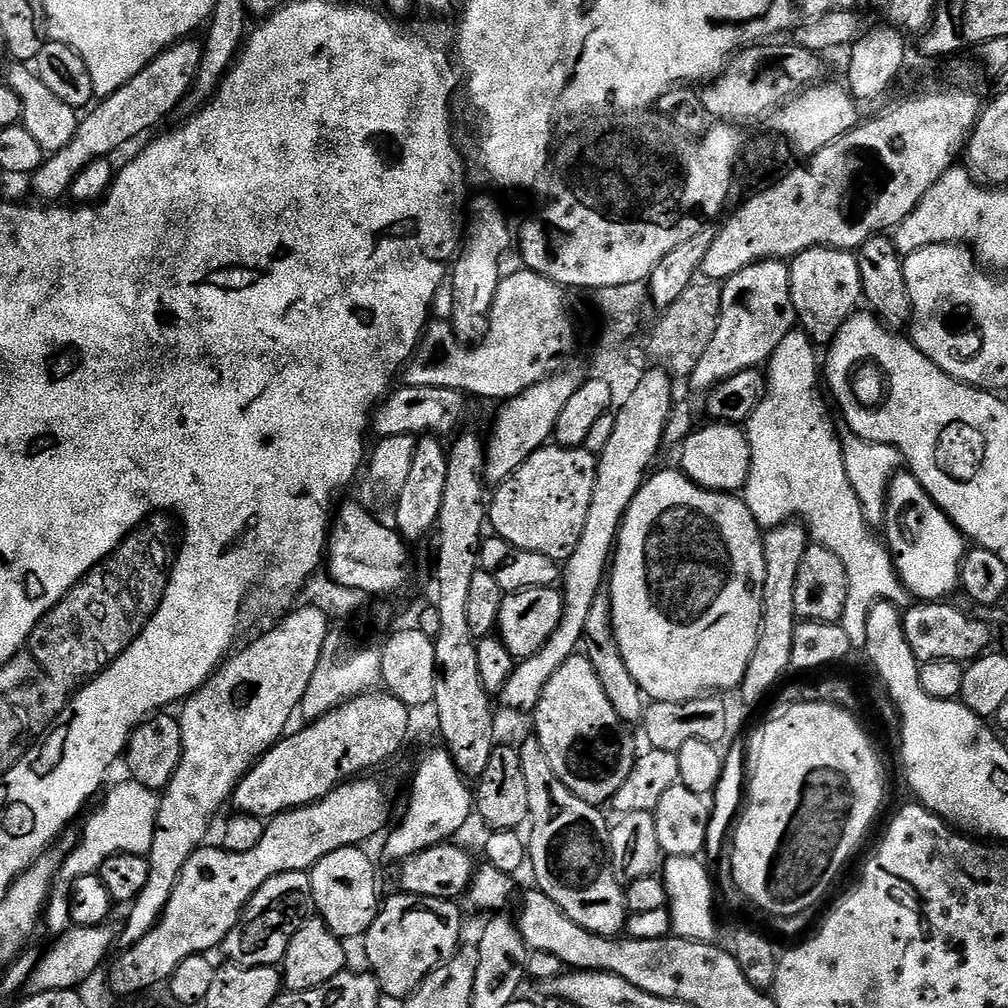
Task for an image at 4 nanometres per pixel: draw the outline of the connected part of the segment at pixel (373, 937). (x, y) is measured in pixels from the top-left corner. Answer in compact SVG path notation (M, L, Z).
M400 892L395 895L390 897L385 904L383 901L379 905L374 922L362 937L362 943L364 943L364 956L368 959L367 967L380 983L381 993L387 999L389 996L390 999L400 1002L411 996L413 990L434 969L456 955L456 951L462 946L462 939L460 940L459 903L429 896L412 896L409 892Z

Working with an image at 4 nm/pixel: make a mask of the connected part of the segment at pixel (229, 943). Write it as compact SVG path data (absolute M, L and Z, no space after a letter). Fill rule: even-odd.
M283 872L270 878L252 896L230 934L226 934L222 952L231 963L242 968L271 968L283 961L290 938L313 915L312 877L308 872Z

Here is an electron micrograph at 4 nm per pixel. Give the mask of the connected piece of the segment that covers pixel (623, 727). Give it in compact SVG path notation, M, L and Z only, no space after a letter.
M577 654L561 666L546 682L546 690L534 713L534 735L542 742L554 774L568 789L588 804L604 806L630 778L638 755L633 730L610 704L594 666L584 654Z

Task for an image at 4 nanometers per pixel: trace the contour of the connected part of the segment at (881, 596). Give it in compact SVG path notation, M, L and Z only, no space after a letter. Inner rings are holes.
M791 330L782 337L767 361L764 397L746 422L750 458L748 480L742 488L742 499L750 506L750 514L754 514L761 529L777 528L779 524L797 520L808 529L808 535L815 543L833 552L844 563L848 572L850 602L842 606L838 623L842 630L846 630L846 638L850 638L853 649L863 650L866 646L866 618L872 607L887 602L903 610L909 607L910 593L896 573L896 563L892 561L887 543L881 537L879 540L876 537L879 535L869 528L868 519L862 514L862 502L858 502L858 494L854 494L854 486L850 486L850 478L846 478L840 445L841 433L836 432L836 424L828 413L829 401L822 391L822 372L818 360L816 364L815 350L813 341L803 331Z

